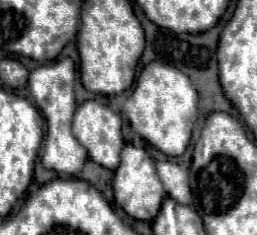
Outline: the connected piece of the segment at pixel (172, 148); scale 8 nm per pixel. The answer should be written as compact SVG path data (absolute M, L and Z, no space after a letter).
M153 61L143 67L131 97L123 105L123 113L127 115L129 123L133 121L133 131L149 141L155 149L169 157L179 157L185 153L191 141L193 125L197 123L197 91L185 73L173 69L171 65Z

